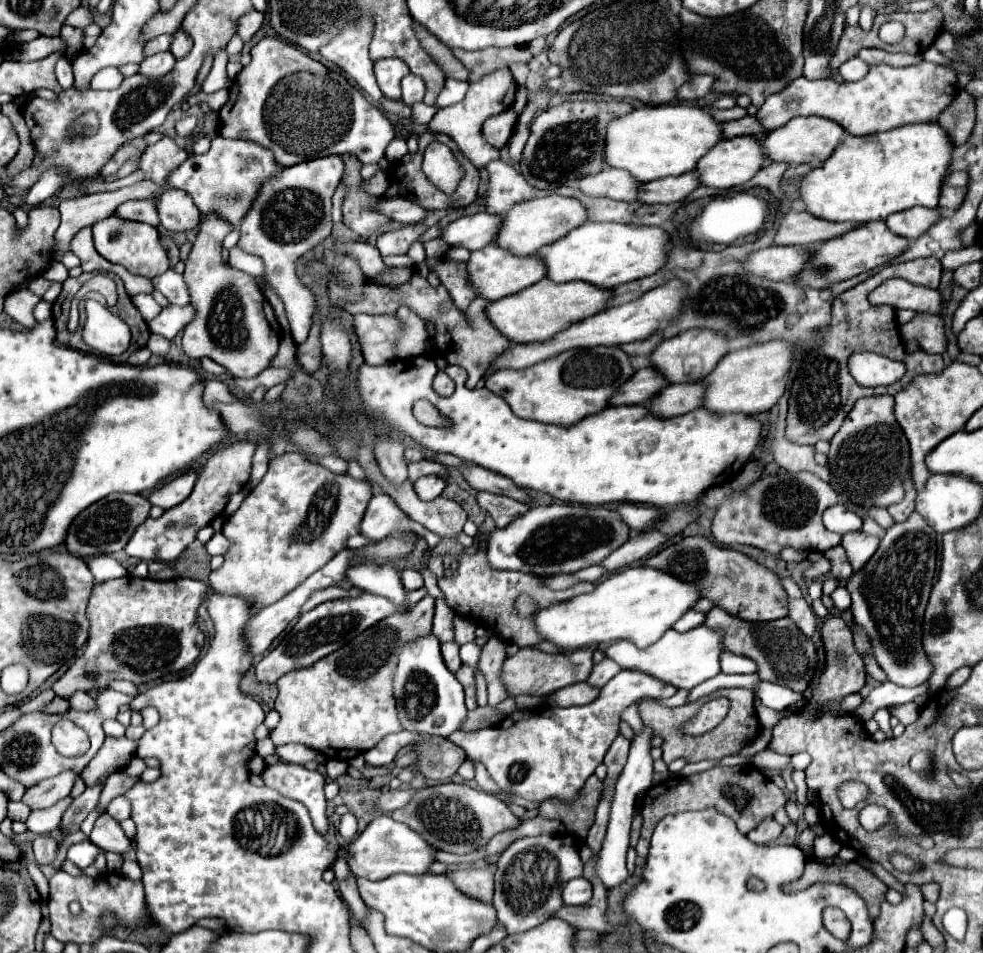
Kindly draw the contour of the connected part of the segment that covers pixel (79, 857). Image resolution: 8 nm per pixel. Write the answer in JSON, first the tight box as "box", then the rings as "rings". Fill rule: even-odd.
{"box":[67,840,99,870],"rings":[[[87,840],[87,842],[81,842],[81,844],[73,844],[67,850],[67,860],[71,860],[77,868],[83,870],[83,868],[93,864],[97,854],[99,854],[99,848]]]}

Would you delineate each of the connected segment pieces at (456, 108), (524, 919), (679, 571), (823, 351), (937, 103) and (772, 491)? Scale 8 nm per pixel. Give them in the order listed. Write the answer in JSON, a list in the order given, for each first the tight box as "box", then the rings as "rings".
[{"box":[429,68,517,168],"rings":[[[499,68],[487,76],[483,76],[477,82],[469,82],[469,90],[465,94],[465,98],[453,106],[441,108],[433,120],[429,122],[429,130],[431,132],[439,132],[439,134],[447,134],[449,138],[455,140],[457,148],[461,150],[463,156],[467,156],[471,160],[471,164],[475,164],[477,168],[485,168],[489,162],[497,160],[501,154],[497,148],[491,148],[485,140],[483,140],[483,122],[491,116],[497,116],[505,110],[509,110],[509,106],[515,102],[515,92],[517,92],[517,82],[511,76],[509,68]]]},{"box":[493,834,583,934],"rings":[[[541,834],[515,840],[497,862],[493,906],[509,934],[525,932],[549,920],[563,906],[561,890],[571,878],[583,876],[579,842],[571,834]]]},{"box":[643,536,787,622],"rings":[[[687,536],[643,562],[647,568],[659,568],[683,582],[695,584],[701,598],[709,598],[715,606],[731,616],[751,622],[769,622],[787,616],[787,594],[779,584],[779,576],[749,556],[731,548],[721,548],[705,536]]]},{"box":[785,258,943,444],"rings":[[[919,258],[919,260],[905,262],[905,264],[885,266],[875,276],[867,278],[865,282],[857,284],[855,288],[843,292],[841,296],[837,296],[833,300],[831,322],[829,322],[829,326],[825,326],[817,332],[819,344],[813,346],[803,356],[799,372],[797,372],[793,386],[791,386],[787,428],[785,428],[787,440],[791,440],[795,444],[815,444],[817,440],[831,440],[859,398],[873,396],[873,394],[895,394],[901,388],[905,388],[917,374],[937,374],[943,370],[941,354],[929,354],[923,350],[909,354],[909,372],[899,382],[895,382],[891,386],[861,388],[847,370],[847,358],[853,352],[875,350],[875,352],[887,356],[887,352],[891,352],[891,350],[905,350],[903,338],[899,336],[899,328],[895,322],[895,310],[885,308],[885,306],[873,306],[867,300],[867,296],[889,278],[905,278],[917,286],[937,288],[939,278],[941,278],[941,270],[943,268],[941,268],[941,262],[937,258]]]},{"box":[757,62,957,136],"rings":[[[919,62],[915,66],[893,68],[887,64],[871,66],[871,72],[859,82],[835,82],[797,78],[787,88],[771,94],[757,110],[757,120],[763,128],[775,130],[795,116],[823,116],[835,120],[845,132],[853,136],[875,134],[913,122],[935,122],[937,116],[957,96],[957,76],[951,68]]]},{"box":[703,472,841,554],"rings":[[[779,472],[779,474],[769,474],[769,476],[759,478],[757,482],[753,482],[751,486],[747,486],[743,490],[733,490],[729,484],[719,484],[719,486],[709,488],[705,492],[705,498],[703,498],[703,504],[707,508],[717,510],[715,518],[713,518],[713,526],[711,526],[713,540],[717,544],[721,544],[721,546],[749,544],[749,546],[761,548],[765,552],[771,552],[771,554],[779,554],[787,546],[791,546],[795,550],[801,550],[801,552],[807,552],[807,550],[825,552],[829,548],[837,546],[841,542],[841,536],[835,534],[835,532],[829,532],[823,526],[823,520],[821,520],[823,512],[829,506],[835,506],[837,502],[839,502],[839,498],[837,498],[835,490],[827,482],[823,482],[821,478],[811,474],[811,472]]]}]

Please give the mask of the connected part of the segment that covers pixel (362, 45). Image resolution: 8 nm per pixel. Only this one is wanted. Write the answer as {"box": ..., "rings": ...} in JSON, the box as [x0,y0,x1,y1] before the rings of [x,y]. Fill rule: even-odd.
{"box":[319,20,383,102],"rings":[[[369,20],[347,24],[337,38],[319,50],[319,54],[329,66],[339,68],[357,88],[367,92],[373,102],[379,102],[383,94],[373,74],[373,62],[369,60],[371,36],[373,24]]]}

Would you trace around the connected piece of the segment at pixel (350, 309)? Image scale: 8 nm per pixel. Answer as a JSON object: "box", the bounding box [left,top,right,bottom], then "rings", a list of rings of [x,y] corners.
{"box":[341,266,511,388],"rings":[[[403,266],[403,268],[391,268],[389,272],[379,274],[377,278],[367,278],[363,284],[363,298],[357,302],[343,302],[341,308],[347,314],[395,314],[399,306],[407,306],[423,322],[433,322],[435,334],[431,336],[437,352],[447,360],[447,364],[457,364],[467,370],[467,388],[475,388],[477,382],[485,376],[487,364],[501,354],[511,342],[501,336],[491,322],[485,316],[485,304],[487,300],[475,298],[467,310],[459,310],[455,302],[451,300],[449,292],[439,284],[433,288],[417,270]]]}

